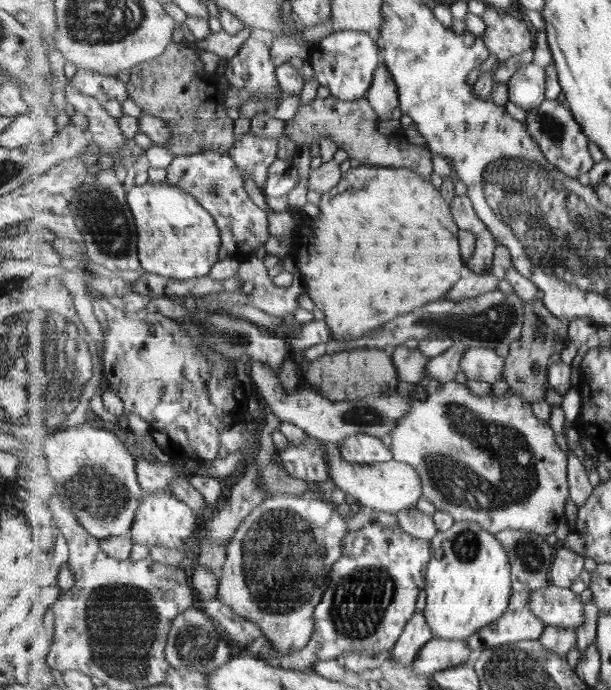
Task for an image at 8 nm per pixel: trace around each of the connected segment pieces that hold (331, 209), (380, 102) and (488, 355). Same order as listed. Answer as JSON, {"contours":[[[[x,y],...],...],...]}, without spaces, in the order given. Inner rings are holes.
{"contours":[[[[358,166],[345,173],[343,178],[329,192],[322,193],[319,203],[319,215],[317,221],[317,238],[311,244],[313,250],[309,250],[309,262],[301,266],[301,281],[305,291],[313,299],[315,305],[325,316],[327,324],[332,328],[333,341],[354,341],[363,337],[374,328],[383,326],[389,321],[394,321],[397,317],[403,317],[419,308],[434,301],[444,299],[445,295],[451,291],[455,284],[463,278],[465,273],[464,260],[460,252],[460,234],[458,223],[454,219],[454,211],[449,202],[441,196],[441,192],[431,184],[429,179],[425,179],[421,174],[405,167],[372,167]]],[[[381,56],[380,65],[376,70],[366,97],[370,100],[371,106],[377,114],[389,114],[397,106],[400,106],[400,98],[397,83],[389,69],[384,65],[384,56]]],[[[472,347],[464,354],[461,372],[468,380],[490,383],[503,382],[505,358],[499,356],[495,349]]]]}

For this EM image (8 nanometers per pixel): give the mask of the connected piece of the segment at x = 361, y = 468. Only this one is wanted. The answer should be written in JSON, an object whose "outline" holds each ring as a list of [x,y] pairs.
{"outline":[[[332,445],[329,451],[330,478],[335,486],[345,492],[355,506],[396,516],[402,510],[417,507],[419,499],[423,496],[424,488],[422,478],[414,466],[395,459],[382,463],[352,463],[342,457],[337,446]]]}

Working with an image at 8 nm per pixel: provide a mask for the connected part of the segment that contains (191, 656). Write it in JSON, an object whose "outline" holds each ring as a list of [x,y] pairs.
{"outline":[[[198,605],[189,608],[174,620],[166,646],[166,657],[171,667],[212,672],[236,655],[238,654],[233,647],[233,640],[229,640],[217,622]]]}

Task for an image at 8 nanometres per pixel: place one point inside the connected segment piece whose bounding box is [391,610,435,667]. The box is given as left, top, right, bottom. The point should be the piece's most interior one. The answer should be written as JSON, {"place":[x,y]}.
{"place":[417,632]}

